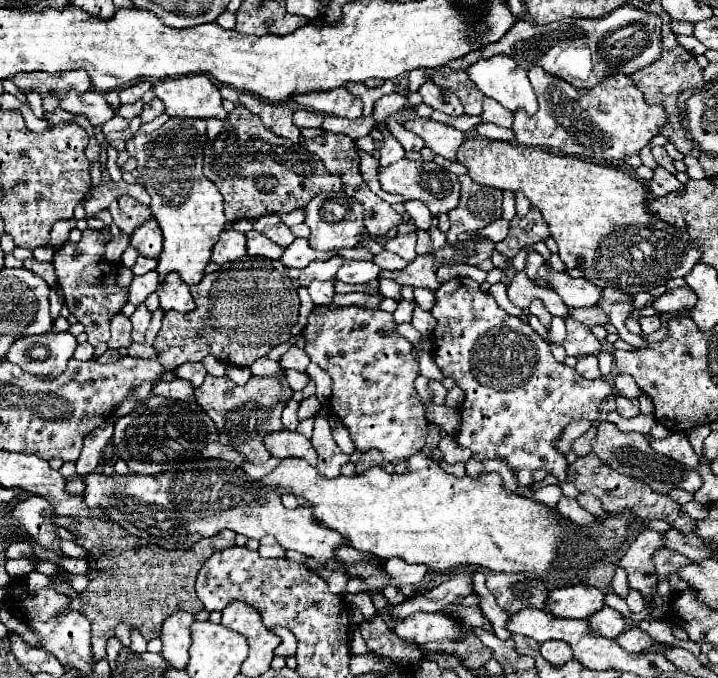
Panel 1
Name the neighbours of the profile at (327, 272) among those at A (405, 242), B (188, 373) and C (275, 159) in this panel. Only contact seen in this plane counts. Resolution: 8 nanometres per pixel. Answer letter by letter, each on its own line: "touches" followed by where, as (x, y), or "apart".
A: apart
B: apart
C: apart

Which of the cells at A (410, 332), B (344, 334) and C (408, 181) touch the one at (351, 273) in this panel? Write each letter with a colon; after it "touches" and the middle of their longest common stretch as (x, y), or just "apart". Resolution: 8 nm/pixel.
A: apart
B: apart
C: apart

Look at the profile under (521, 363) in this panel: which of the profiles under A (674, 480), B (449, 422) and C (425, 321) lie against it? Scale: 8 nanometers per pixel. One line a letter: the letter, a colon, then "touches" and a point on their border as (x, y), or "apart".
A: touches (625, 430)
B: touches (460, 421)
C: touches (435, 323)

